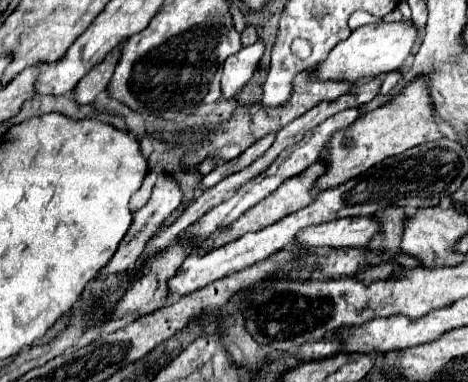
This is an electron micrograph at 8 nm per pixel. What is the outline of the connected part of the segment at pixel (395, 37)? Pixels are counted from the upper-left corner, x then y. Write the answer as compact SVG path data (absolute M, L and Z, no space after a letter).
M398 20L398 22L378 22L378 24L368 24L358 30L354 30L344 42L340 42L328 58L318 66L316 76L330 80L348 80L348 82L358 82L362 78L374 78L384 72L392 72L402 68L412 56L414 48L418 46L422 38L422 32L412 20Z

